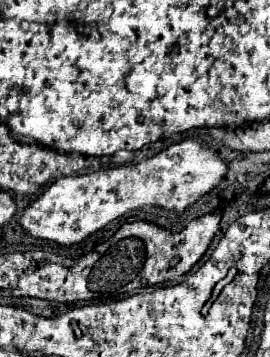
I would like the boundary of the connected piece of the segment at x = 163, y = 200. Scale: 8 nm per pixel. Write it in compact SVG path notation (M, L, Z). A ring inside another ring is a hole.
M184 140L138 164L54 180L50 188L22 212L20 224L34 238L70 246L82 242L86 236L102 230L108 222L126 216L140 206L156 204L168 210L182 212L202 194L218 186L224 174L226 162L220 160L218 154L202 146L198 140Z

